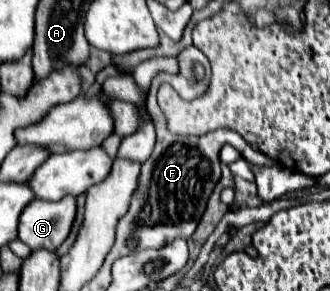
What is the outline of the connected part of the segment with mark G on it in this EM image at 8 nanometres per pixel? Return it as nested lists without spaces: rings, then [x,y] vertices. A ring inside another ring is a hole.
[[[67,195],[57,203],[33,199],[21,213],[19,239],[33,251],[55,251],[71,233],[77,215],[77,197]]]

